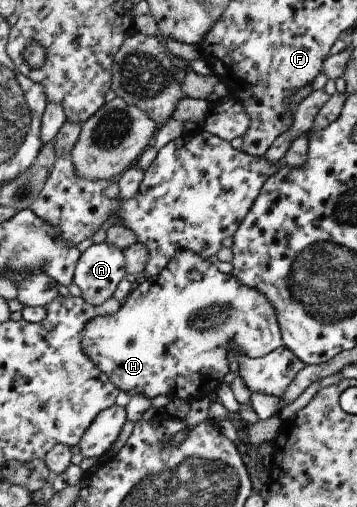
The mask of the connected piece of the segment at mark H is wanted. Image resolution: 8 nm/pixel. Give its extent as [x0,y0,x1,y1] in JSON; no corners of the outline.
[82,250,284,401]

